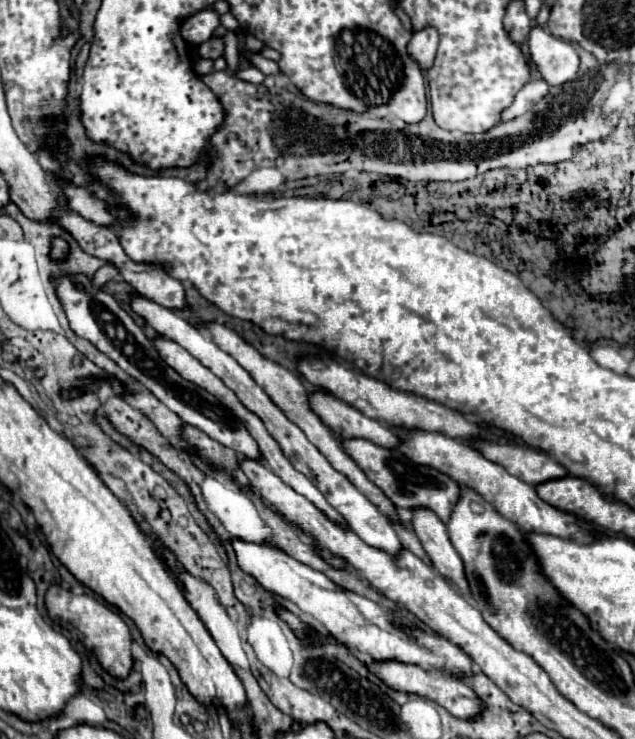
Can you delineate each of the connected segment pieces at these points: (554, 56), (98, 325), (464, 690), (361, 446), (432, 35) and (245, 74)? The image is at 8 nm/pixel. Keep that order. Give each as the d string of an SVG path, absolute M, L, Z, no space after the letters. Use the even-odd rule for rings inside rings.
M535 26L529 34L531 62L539 68L543 80L551 86L575 78L579 70L579 54L574 43L553 36L548 30Z
M65 274L55 280L57 296L63 304L63 310L67 314L71 330L87 338L95 348L99 348L103 354L107 354L117 366L121 366L129 376L133 376L137 382L141 382L155 398L159 398L169 410L173 410L183 422L199 428L209 438L221 442L223 446L229 446L237 454L263 462L263 456L259 454L259 446L255 446L255 440L251 434L247 434L247 428L227 406L223 406L213 394L207 390L195 386L193 382L183 380L167 362L157 354L151 340L145 336L145 332L133 322L133 318L117 304L117 300L93 286L93 280L85 274Z
M371 662L371 664L367 664L367 668L369 668L371 674L375 674L389 688L399 690L399 692L405 692L405 694L417 694L417 696L429 698L429 700L437 702L439 706L443 706L447 712L451 712L457 718L469 720L481 708L481 702L475 696L475 692L467 684L463 684L461 680L451 678L447 674L435 674L435 672L429 674L421 666L403 666L403 662Z
M357 438L343 440L341 446L355 460L355 464L367 474L367 478L371 478L371 482L375 482L375 486L379 486L397 508L413 510L423 506L423 508L431 508L443 522L449 520L451 508L459 498L461 486L455 480L451 480L447 474L441 474L439 470L429 466L419 466L409 458L405 458L397 448L383 448L369 440L357 440Z
M427 26L423 30L413 32L411 40L409 40L409 54L419 62L421 68L429 68L435 60L435 52L437 52L437 44L439 44L439 34L435 28Z
M247 66L247 68L237 68L237 72L233 72L237 78L243 78L245 82L251 82L251 84L261 84L265 80L265 74L255 68L255 66Z

